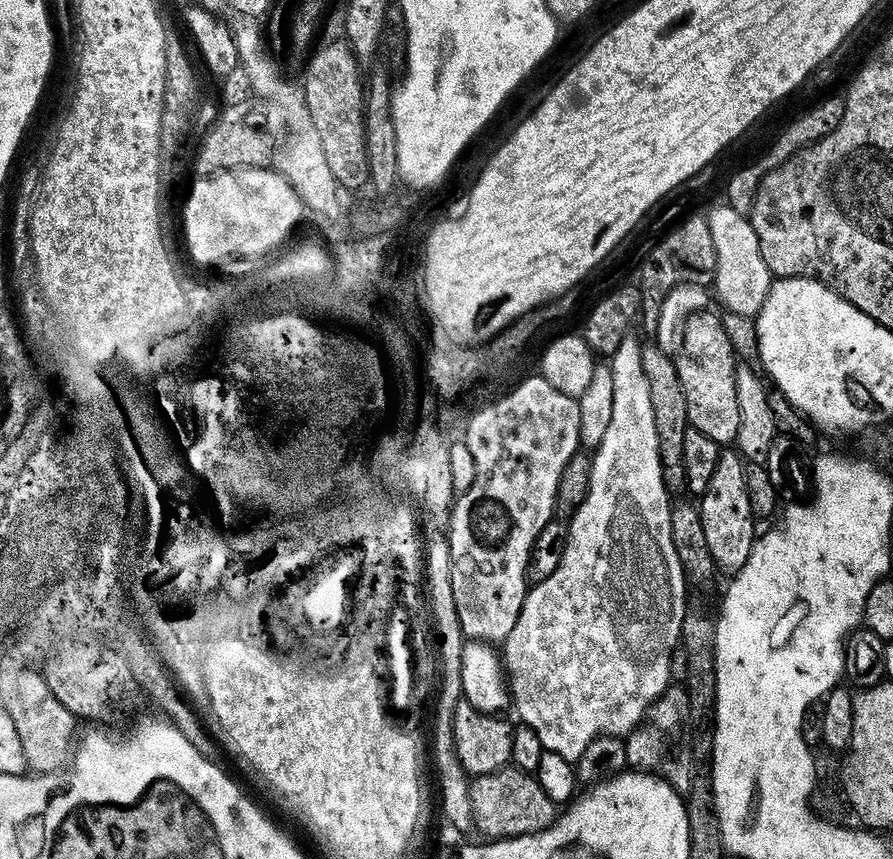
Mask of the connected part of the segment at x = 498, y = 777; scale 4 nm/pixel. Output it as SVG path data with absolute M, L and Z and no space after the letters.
M509 766L489 776L477 776L471 785L475 827L493 841L544 832L557 823L558 806L533 775L517 767Z

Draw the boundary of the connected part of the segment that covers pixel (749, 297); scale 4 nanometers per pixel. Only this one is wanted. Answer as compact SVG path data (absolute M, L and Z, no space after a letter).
M734 210L738 222L726 224L732 228L726 232L712 232L716 247L716 275L714 277L714 292L720 295L722 303L728 307L727 311L734 316L759 317L768 296L772 293L774 277L766 266L766 258L762 258L762 246L758 234L754 230L751 219Z

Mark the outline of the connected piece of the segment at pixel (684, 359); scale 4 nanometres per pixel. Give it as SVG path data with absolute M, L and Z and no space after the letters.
M705 310L685 319L682 353L677 357L676 363L688 398L689 425L702 432L704 436L708 436L714 443L730 446L738 439L741 422L737 390L738 353L730 342L729 335L726 334L723 319L711 312Z

